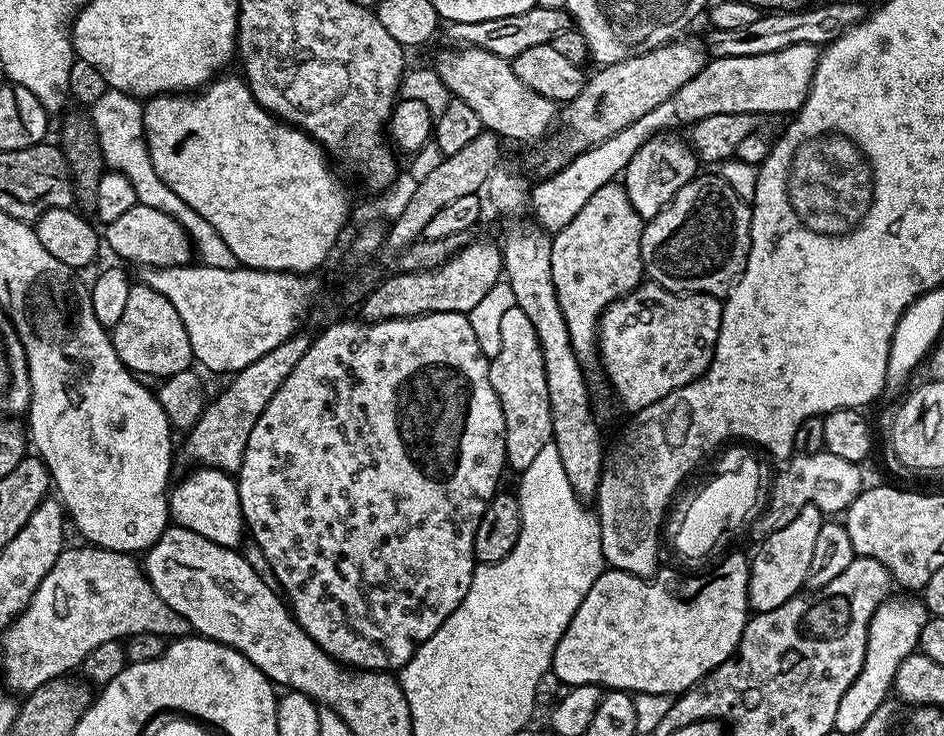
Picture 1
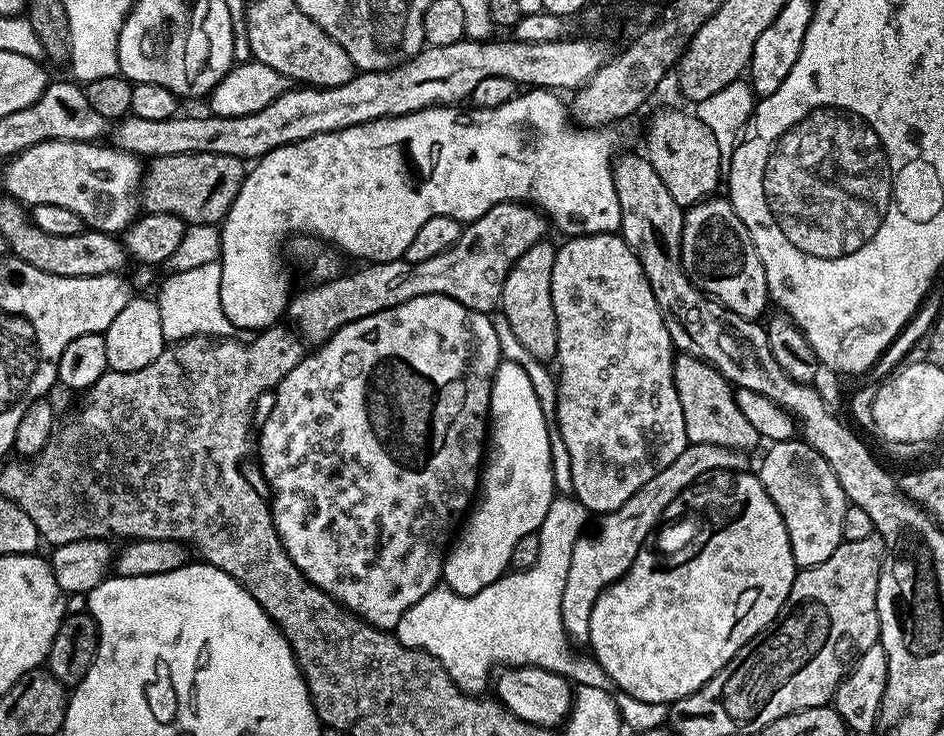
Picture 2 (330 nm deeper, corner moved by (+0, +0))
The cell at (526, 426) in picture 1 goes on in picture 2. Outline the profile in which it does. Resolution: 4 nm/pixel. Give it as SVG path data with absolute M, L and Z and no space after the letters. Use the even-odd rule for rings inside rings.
M547 239L538 241L530 250L514 262L506 282L502 286L499 307L509 320L514 338L529 351L534 359L543 362L556 360L558 346L558 326L554 318L554 302L550 294L550 274L554 274L554 258L557 245L548 244Z

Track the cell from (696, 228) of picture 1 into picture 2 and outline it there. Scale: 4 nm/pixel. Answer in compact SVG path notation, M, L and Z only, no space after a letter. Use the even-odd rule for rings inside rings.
M713 195L685 211L680 261L695 288L734 310L734 314L759 321L760 315L770 308L766 274L758 250L754 250L754 242L731 200L723 195Z

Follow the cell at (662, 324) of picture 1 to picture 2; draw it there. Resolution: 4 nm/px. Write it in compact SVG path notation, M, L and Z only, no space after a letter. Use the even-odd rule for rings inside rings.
M683 354L675 357L674 382L678 390L678 402L682 402L682 418L686 418L686 434L689 444L709 444L749 450L761 443L758 430L738 410L738 402L733 385L713 364Z

